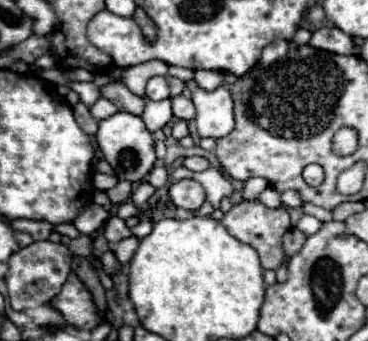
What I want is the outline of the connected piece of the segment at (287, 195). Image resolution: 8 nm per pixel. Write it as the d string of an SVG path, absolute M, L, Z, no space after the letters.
M287 190L281 194L282 205L287 208L297 208L303 205L299 193L295 190Z

